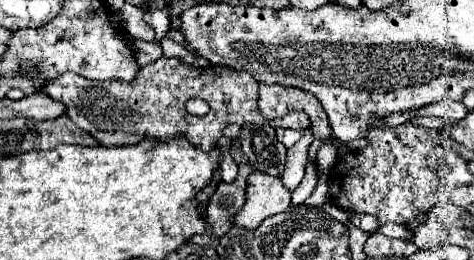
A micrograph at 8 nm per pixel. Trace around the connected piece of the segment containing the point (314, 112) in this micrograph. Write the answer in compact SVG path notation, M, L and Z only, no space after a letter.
M260 85L260 111L268 119L282 117L292 109L300 109L310 117L310 127L314 131L314 137L324 141L332 135L328 117L320 101L312 93L282 85Z

